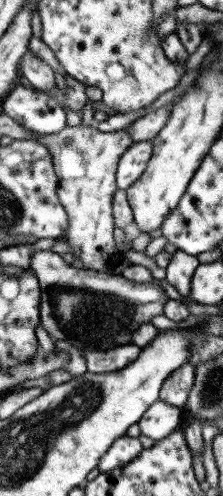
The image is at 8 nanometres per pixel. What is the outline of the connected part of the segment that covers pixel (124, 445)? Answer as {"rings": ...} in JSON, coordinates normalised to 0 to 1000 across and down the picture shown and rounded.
{"rings":[[[605,873],[556,875],[516,885],[502,897],[448,919],[435,933],[444,952],[480,952],[574,933],[601,919],[614,921],[637,897],[614,887]]]}

